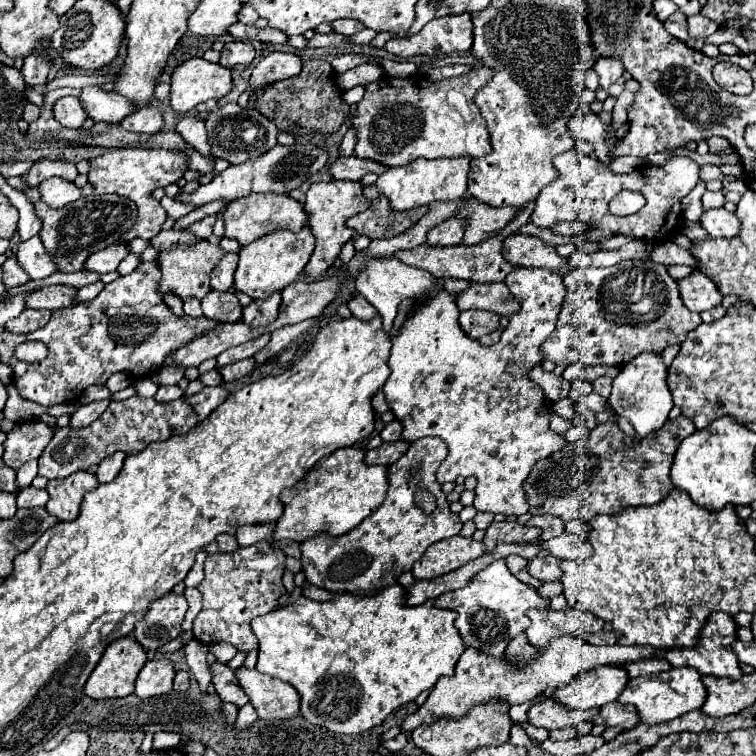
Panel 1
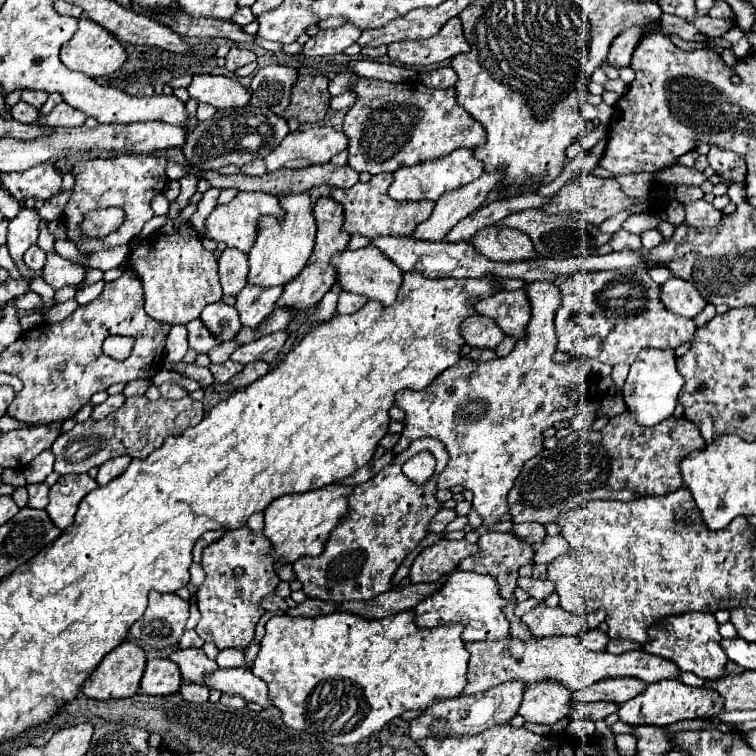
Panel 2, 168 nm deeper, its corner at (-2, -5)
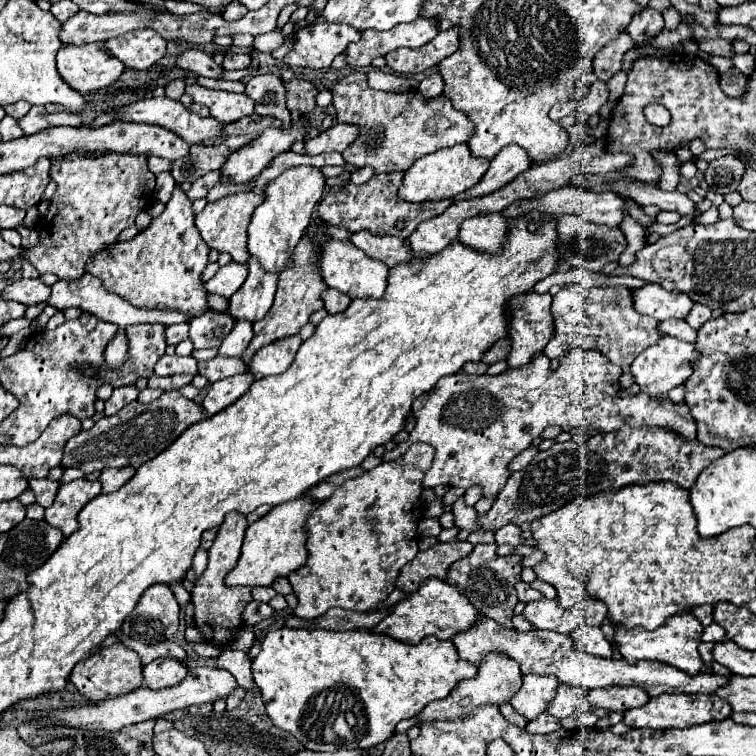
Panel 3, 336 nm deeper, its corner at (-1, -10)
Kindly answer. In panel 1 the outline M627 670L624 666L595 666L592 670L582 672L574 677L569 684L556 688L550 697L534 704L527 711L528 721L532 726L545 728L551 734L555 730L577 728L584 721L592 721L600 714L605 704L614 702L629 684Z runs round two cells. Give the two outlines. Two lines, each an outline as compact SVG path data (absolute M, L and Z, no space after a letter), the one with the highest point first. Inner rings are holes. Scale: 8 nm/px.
M595 666L578 674L566 686L556 688L550 700L570 710L601 709L620 697L629 684L628 676L624 666Z
M547 697L527 711L527 722L538 728L545 728L552 734L553 731L563 728L577 728L584 721L594 720L599 714L599 709L570 710Z

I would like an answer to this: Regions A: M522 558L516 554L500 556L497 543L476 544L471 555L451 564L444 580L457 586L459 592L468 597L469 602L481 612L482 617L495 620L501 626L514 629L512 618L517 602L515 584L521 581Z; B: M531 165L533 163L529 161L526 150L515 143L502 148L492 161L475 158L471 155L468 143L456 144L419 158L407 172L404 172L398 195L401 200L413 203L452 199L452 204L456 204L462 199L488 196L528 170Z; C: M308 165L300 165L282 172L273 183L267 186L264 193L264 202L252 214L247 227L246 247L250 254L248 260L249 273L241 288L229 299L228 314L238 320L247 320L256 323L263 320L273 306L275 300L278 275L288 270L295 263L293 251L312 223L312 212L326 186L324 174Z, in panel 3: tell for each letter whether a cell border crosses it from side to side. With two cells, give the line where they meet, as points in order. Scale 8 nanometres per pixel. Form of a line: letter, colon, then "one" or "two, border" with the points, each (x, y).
A: one
B: two, border (490, 161), (480, 179), (452, 199)
C: two, border (250, 257), (255, 258), (263, 270), (277, 275)

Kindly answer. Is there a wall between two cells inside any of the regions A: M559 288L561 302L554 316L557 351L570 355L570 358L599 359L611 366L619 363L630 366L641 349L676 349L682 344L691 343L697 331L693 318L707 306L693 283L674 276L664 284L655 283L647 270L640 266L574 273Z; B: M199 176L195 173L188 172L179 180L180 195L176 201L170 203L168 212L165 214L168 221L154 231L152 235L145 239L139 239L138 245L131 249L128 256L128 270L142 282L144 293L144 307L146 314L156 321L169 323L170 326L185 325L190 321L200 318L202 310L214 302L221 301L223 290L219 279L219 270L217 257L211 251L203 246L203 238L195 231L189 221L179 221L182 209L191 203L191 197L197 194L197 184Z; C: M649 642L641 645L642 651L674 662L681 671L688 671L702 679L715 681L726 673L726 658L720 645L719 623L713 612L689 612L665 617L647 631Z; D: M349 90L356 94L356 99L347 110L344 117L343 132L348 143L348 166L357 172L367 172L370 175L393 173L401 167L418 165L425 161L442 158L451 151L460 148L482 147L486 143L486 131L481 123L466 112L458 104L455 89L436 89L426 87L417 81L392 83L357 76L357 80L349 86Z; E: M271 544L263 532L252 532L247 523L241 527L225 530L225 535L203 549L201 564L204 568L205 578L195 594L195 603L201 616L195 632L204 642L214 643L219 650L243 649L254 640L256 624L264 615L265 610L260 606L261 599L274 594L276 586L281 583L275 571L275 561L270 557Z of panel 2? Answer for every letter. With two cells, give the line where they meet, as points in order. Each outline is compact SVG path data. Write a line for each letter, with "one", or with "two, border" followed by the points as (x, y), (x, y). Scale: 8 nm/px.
A: two, border (659, 284), (658, 290), (661, 303), (673, 313), (692, 319)
B: one
C: one
D: one
E: one

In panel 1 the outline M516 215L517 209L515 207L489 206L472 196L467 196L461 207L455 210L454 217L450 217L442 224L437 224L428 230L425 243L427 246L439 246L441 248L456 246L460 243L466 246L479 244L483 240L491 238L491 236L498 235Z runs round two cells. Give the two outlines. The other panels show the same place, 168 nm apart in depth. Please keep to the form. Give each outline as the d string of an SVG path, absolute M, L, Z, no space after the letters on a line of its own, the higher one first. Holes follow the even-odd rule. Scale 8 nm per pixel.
M472 196L465 197L461 207L454 213L455 218L464 220L461 244L471 246L498 235L516 215L515 207L489 206Z
M450 217L442 224L437 224L426 233L427 246L456 246L461 243L464 234L464 220Z

